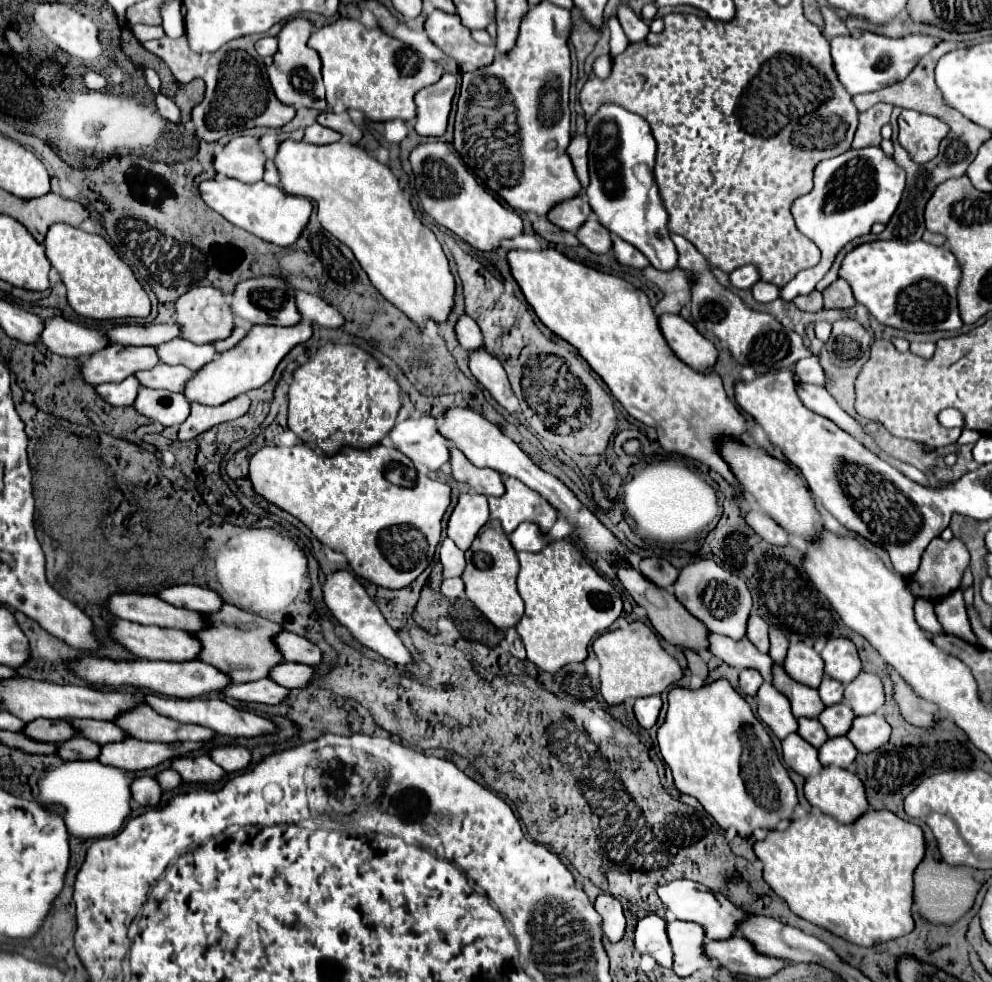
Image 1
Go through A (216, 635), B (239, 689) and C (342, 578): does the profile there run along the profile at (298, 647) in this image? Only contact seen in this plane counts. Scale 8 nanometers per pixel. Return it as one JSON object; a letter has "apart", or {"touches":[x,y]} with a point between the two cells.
{"A":{"touches":[275,645]},"B":"apart","C":"apart"}

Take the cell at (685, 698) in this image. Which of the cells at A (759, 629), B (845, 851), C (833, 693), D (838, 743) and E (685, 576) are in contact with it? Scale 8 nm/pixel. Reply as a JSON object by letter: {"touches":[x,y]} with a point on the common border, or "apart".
{"A":"apart","B":{"touches":[780,826]},"C":"apart","D":"apart","E":"apart"}

